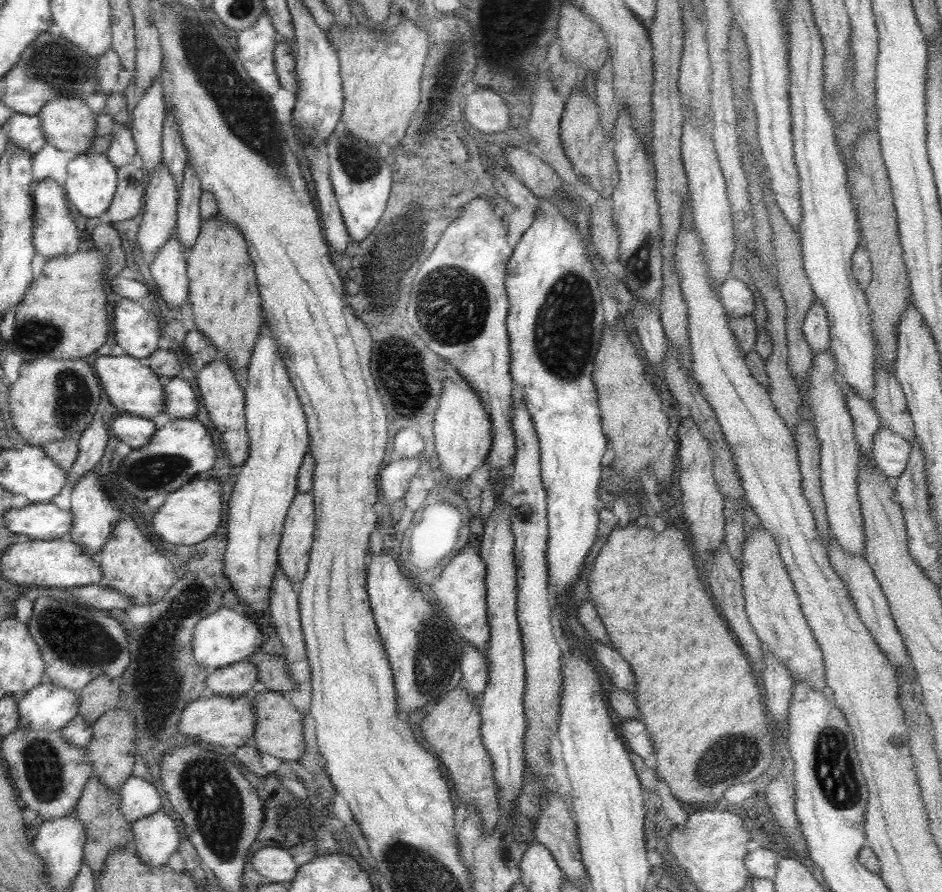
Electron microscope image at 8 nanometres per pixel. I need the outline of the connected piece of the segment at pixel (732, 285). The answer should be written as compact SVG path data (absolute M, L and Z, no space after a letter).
M727 278L717 289L716 296L729 320L748 314L753 315L753 298L743 282Z

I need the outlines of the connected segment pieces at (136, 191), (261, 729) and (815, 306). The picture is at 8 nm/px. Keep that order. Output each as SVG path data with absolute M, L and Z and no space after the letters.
M136 161L116 169L116 189L111 204L101 218L112 224L139 213L146 179L145 172Z
M259 691L249 693L254 709L255 726L253 729L253 740L255 749L261 754L268 754L280 758L282 762L298 761L305 754L305 743L303 738L303 717L289 701L283 699L275 691Z
M813 298L811 307L809 307L809 310L803 316L801 332L806 344L812 350L812 354L828 350L829 336L826 313L815 298Z

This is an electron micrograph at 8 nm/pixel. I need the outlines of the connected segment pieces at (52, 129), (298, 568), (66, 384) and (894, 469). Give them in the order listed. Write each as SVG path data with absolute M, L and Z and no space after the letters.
M57 97L45 102L36 114L39 118L45 143L61 152L81 154L105 154L109 146L114 120L108 114L93 114L83 99Z
M306 452L302 458L299 470L296 476L296 495L292 498L288 506L283 530L280 536L279 546L277 548L278 568L283 571L285 578L295 587L305 576L308 563L308 554L311 549L312 532L314 529L314 506L310 495L312 487L313 461L311 455Z
M41 356L31 362L22 362L17 380L9 386L8 392L12 427L25 440L25 445L41 447L61 470L69 470L78 451L77 438L94 420L99 389L85 357L65 360Z
M881 427L872 438L870 450L872 464L887 478L897 478L905 468L910 447L904 438Z

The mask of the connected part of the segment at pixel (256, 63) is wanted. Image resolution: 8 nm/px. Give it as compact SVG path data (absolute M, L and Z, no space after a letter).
M262 12L253 26L236 34L235 54L248 77L271 96L280 86L273 69L272 50L277 36L268 14Z

